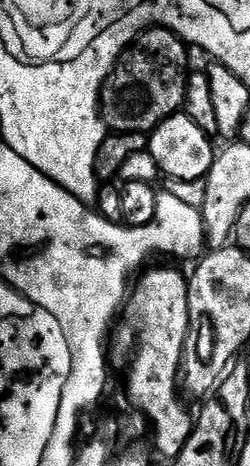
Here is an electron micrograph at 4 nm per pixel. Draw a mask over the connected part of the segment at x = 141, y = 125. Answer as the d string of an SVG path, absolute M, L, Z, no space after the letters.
M153 27L144 30L116 60L116 65L100 89L100 116L105 126L113 133L151 134L167 117L181 112L185 108L184 100L188 94L188 52L189 46L171 29Z

